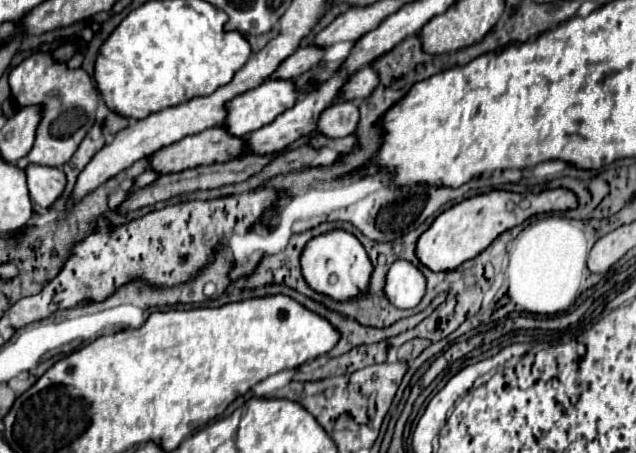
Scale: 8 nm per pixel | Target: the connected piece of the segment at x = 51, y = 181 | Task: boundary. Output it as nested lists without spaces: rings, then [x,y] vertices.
[[[29,164],[25,168],[27,174],[27,186],[29,186],[29,198],[35,206],[47,210],[63,192],[65,186],[65,174],[61,168],[53,166],[39,166]]]

